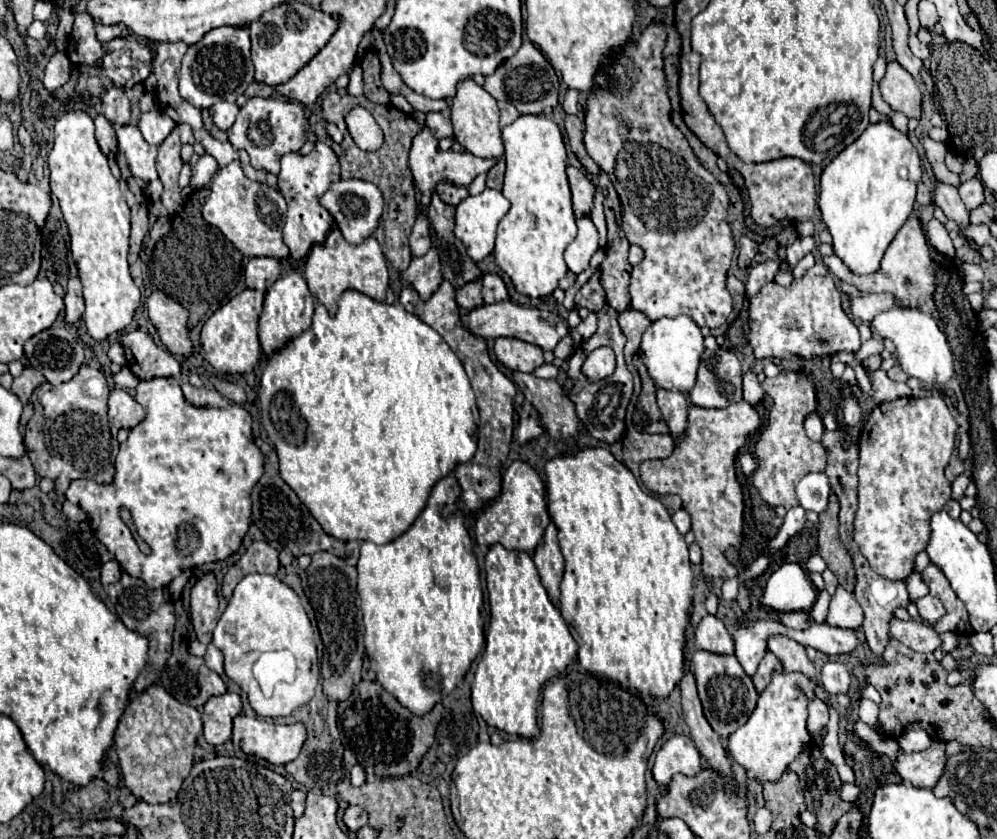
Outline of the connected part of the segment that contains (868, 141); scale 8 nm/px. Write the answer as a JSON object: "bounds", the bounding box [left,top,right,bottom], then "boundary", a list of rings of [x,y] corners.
{"bounds":[818,121,922,275],"boundary":[[[890,121],[870,125],[822,171],[818,205],[832,235],[834,255],[856,275],[880,271],[884,251],[914,211],[916,185],[922,179],[918,149]]]}

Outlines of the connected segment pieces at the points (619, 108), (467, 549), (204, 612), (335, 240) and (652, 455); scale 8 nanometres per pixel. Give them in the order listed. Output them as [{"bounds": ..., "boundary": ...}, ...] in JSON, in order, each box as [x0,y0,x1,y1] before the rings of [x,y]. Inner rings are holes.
[{"bounds":[584,23,734,327],"boundary":[[[651,23],[636,43],[624,49],[620,61],[596,75],[598,91],[590,93],[586,109],[584,145],[588,155],[610,175],[622,201],[622,229],[630,243],[644,249],[644,259],[632,269],[630,297],[632,309],[642,311],[650,321],[662,317],[692,317],[700,327],[720,327],[732,313],[732,299],[726,289],[726,271],[734,257],[734,237],[726,221],[728,193],[694,157],[682,131],[670,121],[670,97],[664,75],[662,51],[666,27]],[[616,85],[614,93],[606,89]]]},{"bounds":[356,473,485,715],"boundary":[[[450,473],[432,487],[424,511],[402,537],[386,545],[376,545],[372,541],[360,543],[360,559],[356,569],[358,595],[366,627],[366,653],[380,685],[384,685],[384,689],[388,689],[388,693],[392,693],[400,705],[412,709],[416,715],[428,713],[464,679],[466,671],[485,644],[484,595],[480,587],[478,561],[472,551],[472,539],[464,525],[466,513],[456,511],[448,517],[440,517],[440,509],[446,503],[456,501],[458,495],[458,481],[454,473]]]},{"bounds":[190,573,218,643],"boundary":[[[214,573],[202,575],[190,591],[190,621],[200,643],[212,641],[212,631],[218,623],[218,581]]]},{"bounds":[304,227,388,315],"boundary":[[[336,227],[326,235],[324,243],[314,245],[310,249],[308,259],[306,259],[304,277],[306,277],[310,293],[332,315],[336,313],[336,301],[338,301],[340,293],[346,289],[356,289],[356,291],[360,291],[360,293],[376,299],[376,301],[384,301],[386,289],[388,289],[388,267],[386,267],[384,253],[382,253],[376,237],[372,235],[360,245],[350,245],[342,237],[340,229],[336,229]]]},{"bounds":[622,425,674,477],"boundary":[[[628,425],[626,437],[622,439],[624,465],[638,477],[640,463],[646,459],[666,459],[674,451],[674,439],[670,435],[648,435]]]}]

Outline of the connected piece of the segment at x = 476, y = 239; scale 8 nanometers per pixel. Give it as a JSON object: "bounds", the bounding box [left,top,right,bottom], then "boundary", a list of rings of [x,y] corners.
{"bounds":[454,189,508,263],"boundary":[[[484,189],[476,197],[470,195],[456,207],[454,235],[464,243],[474,263],[492,253],[496,225],[508,209],[508,199],[494,189]]]}

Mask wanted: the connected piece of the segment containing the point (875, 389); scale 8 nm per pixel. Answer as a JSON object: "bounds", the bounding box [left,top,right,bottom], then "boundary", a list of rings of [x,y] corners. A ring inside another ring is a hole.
{"bounds":[870,369,912,405],"boundary":[[[884,369],[870,371],[870,383],[872,383],[872,399],[874,399],[876,405],[912,395],[912,389],[906,383],[888,379]]]}

